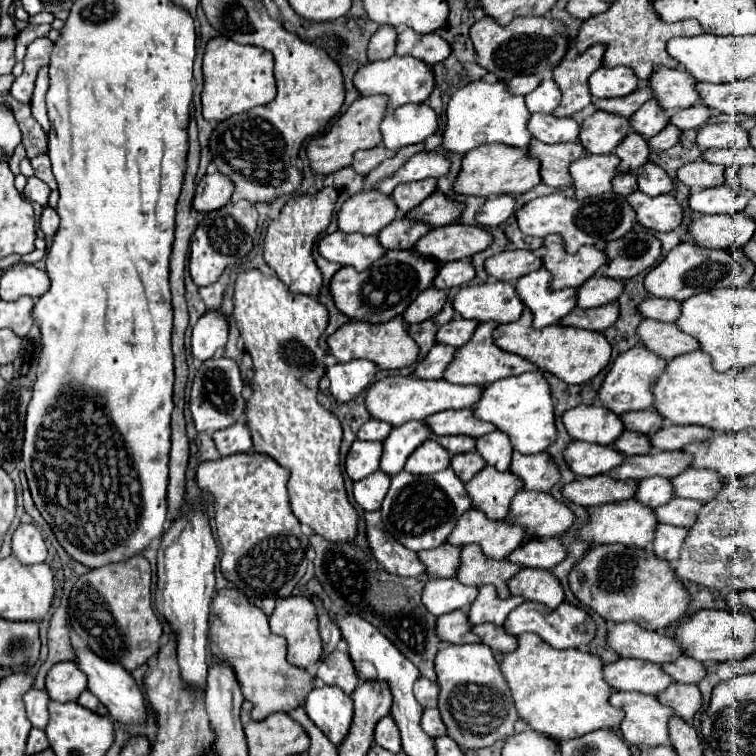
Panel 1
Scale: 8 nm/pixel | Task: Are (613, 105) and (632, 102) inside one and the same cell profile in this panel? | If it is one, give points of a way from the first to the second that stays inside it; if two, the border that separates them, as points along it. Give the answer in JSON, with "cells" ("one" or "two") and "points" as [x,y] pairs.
{"cells":"one","points":[[624,106]]}

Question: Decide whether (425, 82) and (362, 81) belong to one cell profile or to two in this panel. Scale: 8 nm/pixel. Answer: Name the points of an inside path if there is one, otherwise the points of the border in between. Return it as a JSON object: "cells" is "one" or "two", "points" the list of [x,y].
{"cells":"one","points":[[402,64]]}

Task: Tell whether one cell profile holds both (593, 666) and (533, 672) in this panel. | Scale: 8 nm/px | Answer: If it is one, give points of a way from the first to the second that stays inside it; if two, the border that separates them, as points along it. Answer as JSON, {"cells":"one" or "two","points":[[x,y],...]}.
{"cells":"one","points":[[567,679],[533,676]]}

